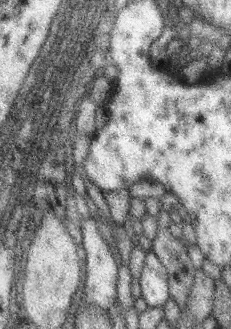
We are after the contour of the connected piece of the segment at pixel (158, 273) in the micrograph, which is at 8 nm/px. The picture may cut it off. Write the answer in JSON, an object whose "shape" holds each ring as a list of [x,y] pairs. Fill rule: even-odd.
{"shape":[[[148,252],[144,255],[144,264],[138,276],[139,297],[144,300],[149,309],[162,307],[168,300],[168,275],[166,269],[154,254]]]}

